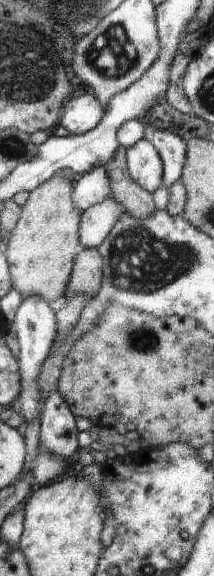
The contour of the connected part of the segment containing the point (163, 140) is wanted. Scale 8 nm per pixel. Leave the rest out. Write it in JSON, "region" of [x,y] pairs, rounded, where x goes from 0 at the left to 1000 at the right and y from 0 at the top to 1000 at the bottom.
{"region":[[[687,224],[678,241],[734,257],[762,281],[762,321],[790,325],[850,306],[874,269],[869,245],[827,231],[771,224]]]}

